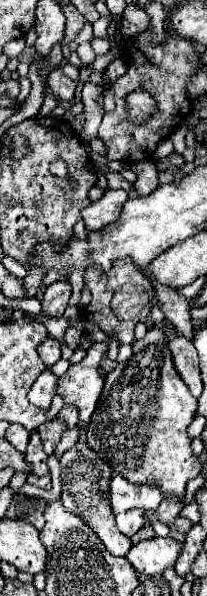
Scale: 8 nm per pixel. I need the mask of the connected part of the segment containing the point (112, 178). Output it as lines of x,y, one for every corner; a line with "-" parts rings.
107,171
107,173
105,173
105,177
107,177
107,183
109,183
109,189
125,189
125,191
129,191
129,189
131,189
131,183
129,183
129,181
125,181
125,179
121,177
121,173

